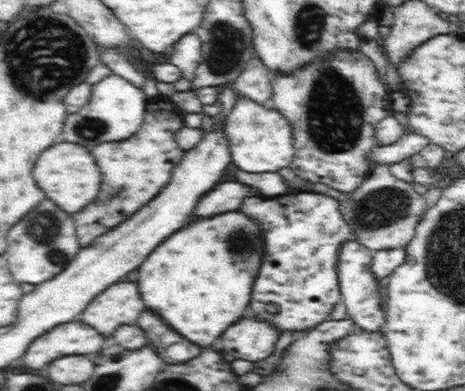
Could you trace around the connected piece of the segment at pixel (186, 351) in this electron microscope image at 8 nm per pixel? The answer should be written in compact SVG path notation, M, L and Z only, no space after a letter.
M142 311L136 324L144 330L147 343L160 352L160 358L166 365L188 361L200 353L200 347L188 343L188 339L180 339L180 335L176 335L176 331L172 331L172 327L160 319L160 314L152 315L152 311Z

